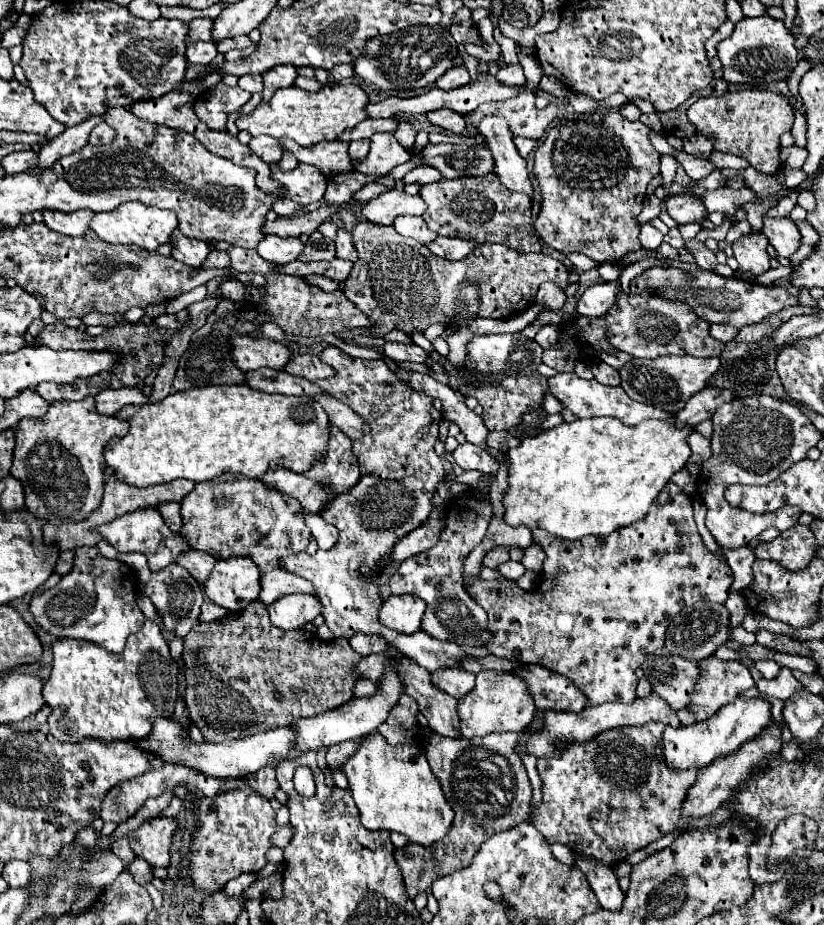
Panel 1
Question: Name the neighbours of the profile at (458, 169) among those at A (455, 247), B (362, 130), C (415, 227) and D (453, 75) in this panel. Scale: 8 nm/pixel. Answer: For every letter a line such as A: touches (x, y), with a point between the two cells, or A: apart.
A: apart
B: apart
C: apart
D: apart

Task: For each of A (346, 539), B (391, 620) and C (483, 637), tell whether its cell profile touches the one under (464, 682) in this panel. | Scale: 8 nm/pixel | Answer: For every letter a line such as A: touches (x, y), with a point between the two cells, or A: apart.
A: touches (445, 667)
B: apart
C: apart

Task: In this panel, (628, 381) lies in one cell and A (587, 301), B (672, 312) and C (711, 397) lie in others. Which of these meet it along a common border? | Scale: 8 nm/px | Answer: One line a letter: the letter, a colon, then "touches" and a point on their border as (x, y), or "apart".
A: apart
B: touches (676, 355)
C: touches (689, 398)

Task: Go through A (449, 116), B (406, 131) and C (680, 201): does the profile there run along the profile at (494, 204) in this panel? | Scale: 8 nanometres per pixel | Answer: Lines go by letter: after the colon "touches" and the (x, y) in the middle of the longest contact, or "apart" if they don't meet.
A: apart
B: apart
C: apart

